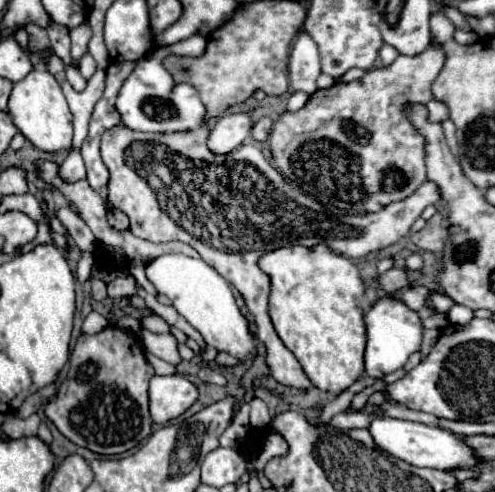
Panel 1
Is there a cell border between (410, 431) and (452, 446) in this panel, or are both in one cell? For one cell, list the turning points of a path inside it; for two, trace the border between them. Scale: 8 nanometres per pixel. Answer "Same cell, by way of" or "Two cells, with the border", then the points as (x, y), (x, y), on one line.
Same cell, by way of (431, 446)

